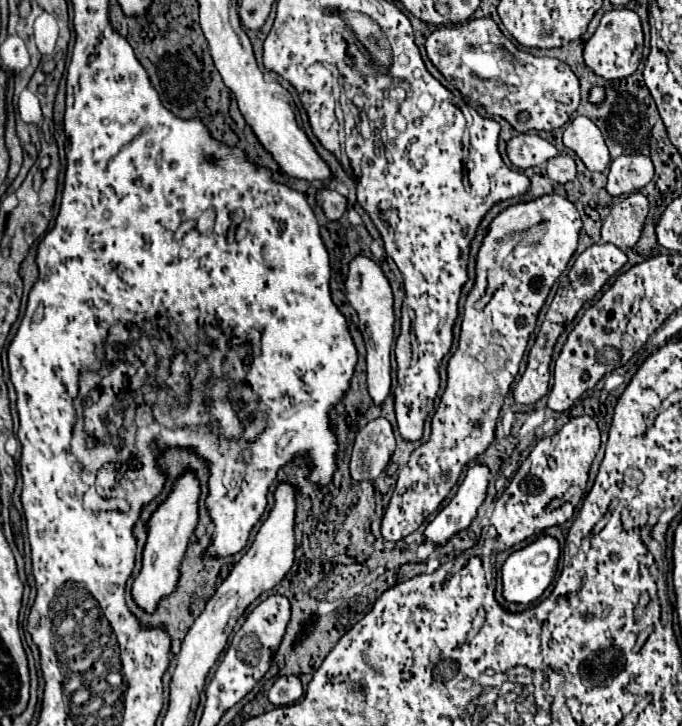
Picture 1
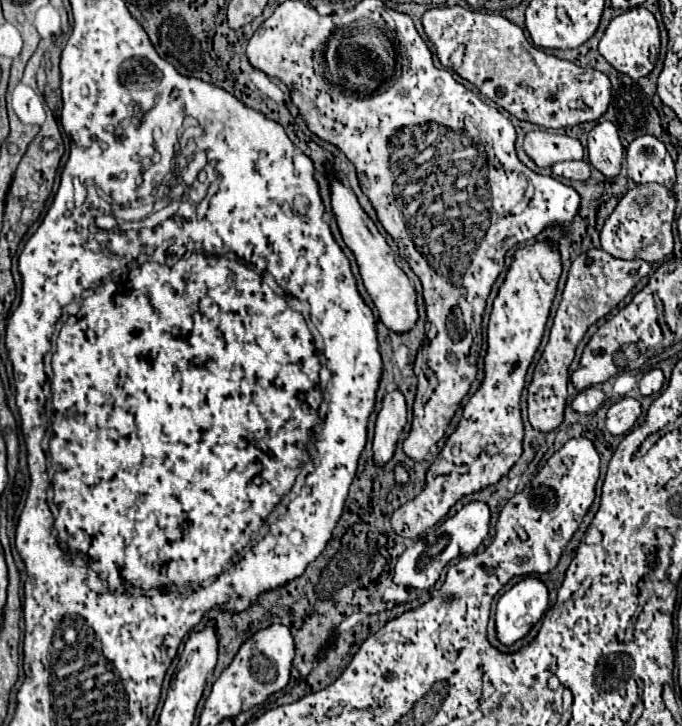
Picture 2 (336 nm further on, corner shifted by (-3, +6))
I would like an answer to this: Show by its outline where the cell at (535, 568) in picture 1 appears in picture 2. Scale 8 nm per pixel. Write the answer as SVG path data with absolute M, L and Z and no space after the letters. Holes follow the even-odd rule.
M525 578L507 590L495 610L497 638L505 646L513 646L525 638L547 610L547 586L537 578Z

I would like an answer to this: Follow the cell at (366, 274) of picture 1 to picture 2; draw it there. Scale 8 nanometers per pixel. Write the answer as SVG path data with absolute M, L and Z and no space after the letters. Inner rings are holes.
M399 390L389 392L383 398L381 412L375 422L375 438L373 438L373 462L377 468L383 468L397 448L397 440L403 432L407 418L405 398Z

